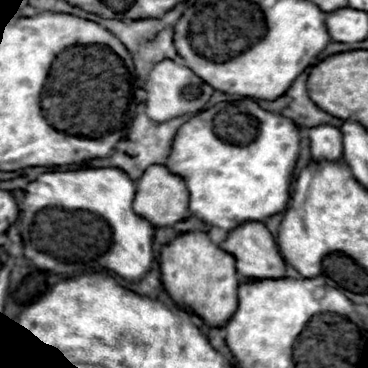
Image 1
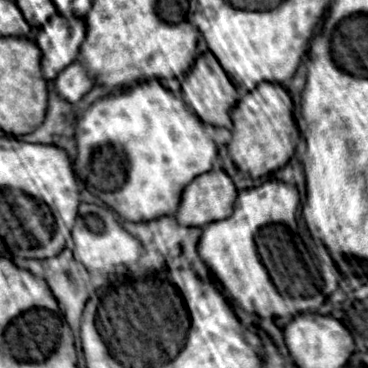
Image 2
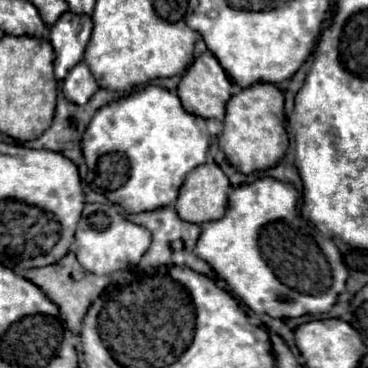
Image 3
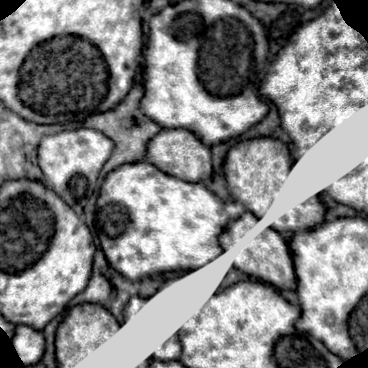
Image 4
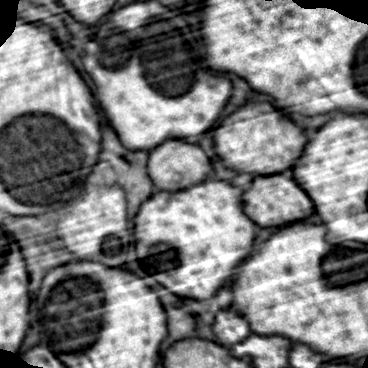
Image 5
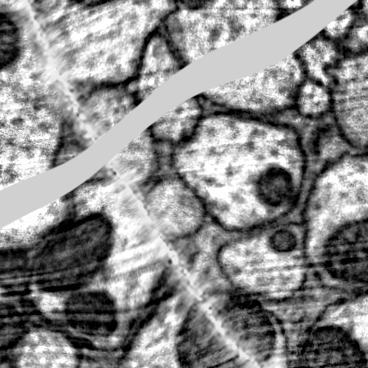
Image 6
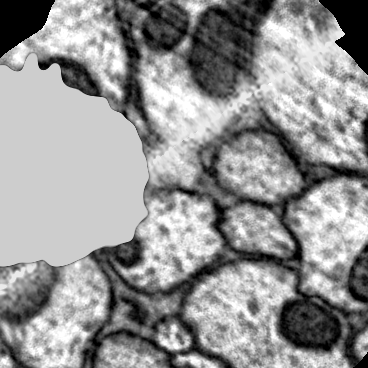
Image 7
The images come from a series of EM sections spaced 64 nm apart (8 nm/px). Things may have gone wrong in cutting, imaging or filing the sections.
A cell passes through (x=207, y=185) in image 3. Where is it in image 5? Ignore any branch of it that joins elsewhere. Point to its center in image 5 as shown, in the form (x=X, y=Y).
(x=175, y=164)

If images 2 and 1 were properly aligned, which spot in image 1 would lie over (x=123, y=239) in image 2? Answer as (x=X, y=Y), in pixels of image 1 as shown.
(x=168, y=112)

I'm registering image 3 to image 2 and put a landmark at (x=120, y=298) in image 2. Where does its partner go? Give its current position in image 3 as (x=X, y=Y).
(x=124, y=297)

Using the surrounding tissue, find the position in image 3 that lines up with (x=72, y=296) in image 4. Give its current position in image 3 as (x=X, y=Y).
(x=30, y=151)

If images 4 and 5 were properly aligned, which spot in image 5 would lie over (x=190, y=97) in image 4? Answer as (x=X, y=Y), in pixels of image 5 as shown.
(x=156, y=110)

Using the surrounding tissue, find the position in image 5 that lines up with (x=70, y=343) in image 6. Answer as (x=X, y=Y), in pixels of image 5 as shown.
(x=94, y=19)

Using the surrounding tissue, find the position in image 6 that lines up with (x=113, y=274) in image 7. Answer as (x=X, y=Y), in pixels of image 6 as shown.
(x=305, y=182)

